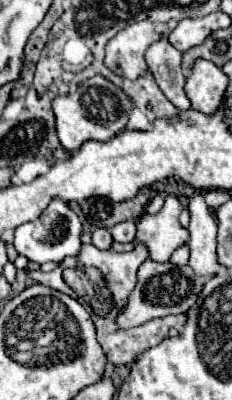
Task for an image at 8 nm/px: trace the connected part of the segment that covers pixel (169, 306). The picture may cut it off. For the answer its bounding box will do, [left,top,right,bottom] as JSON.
[117,259,203,329]

